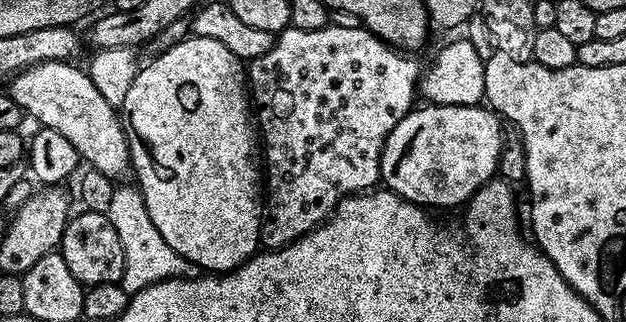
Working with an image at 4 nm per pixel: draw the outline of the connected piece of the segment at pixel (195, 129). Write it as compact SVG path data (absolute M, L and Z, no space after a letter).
M186 35L184 38L170 43L169 49L162 56L157 56L149 65L142 67L138 71L134 81L131 82L130 89L127 90L126 102L123 109L127 117L128 127L132 135L145 143L145 148L149 151L149 160L153 163L153 172L145 172L139 181L141 196L145 199L147 214L151 214L151 222L155 222L155 230L163 234L163 242L175 250L190 265L198 264L198 269L209 274L224 274L232 272L234 268L241 267L250 256L258 251L261 244L261 225L263 223L263 184L257 181L257 164L253 161L253 155L258 155L259 148L253 145L253 132L255 136L255 124L249 121L249 110L251 104L247 99L247 76L243 71L242 61L238 60L223 42L215 38L203 38L202 36Z

